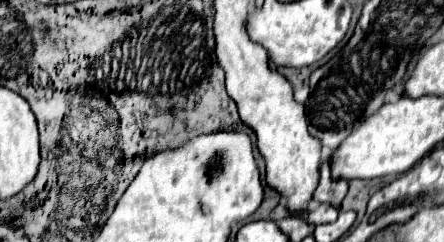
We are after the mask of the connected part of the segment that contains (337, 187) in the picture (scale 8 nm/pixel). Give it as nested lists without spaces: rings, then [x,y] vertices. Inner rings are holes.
[[[324,158],[320,164],[320,180],[314,190],[314,200],[330,202],[332,206],[340,208],[346,192],[348,192],[348,182],[342,178],[338,178],[338,180],[330,178],[330,162],[328,162],[328,158]]]

